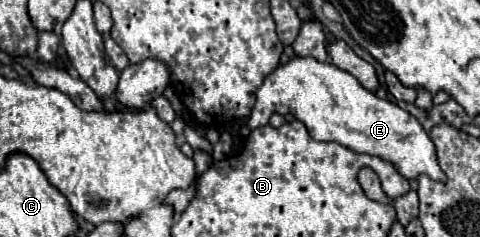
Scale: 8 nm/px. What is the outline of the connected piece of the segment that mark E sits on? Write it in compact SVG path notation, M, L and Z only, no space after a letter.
M292 58L278 66L258 88L248 126L252 130L266 126L272 114L292 114L296 120L304 122L314 140L338 142L354 152L390 160L404 178L428 174L432 180L446 180L436 162L436 148L418 120L398 104L382 100L362 88L354 76L334 64L322 64L316 62L316 58Z

